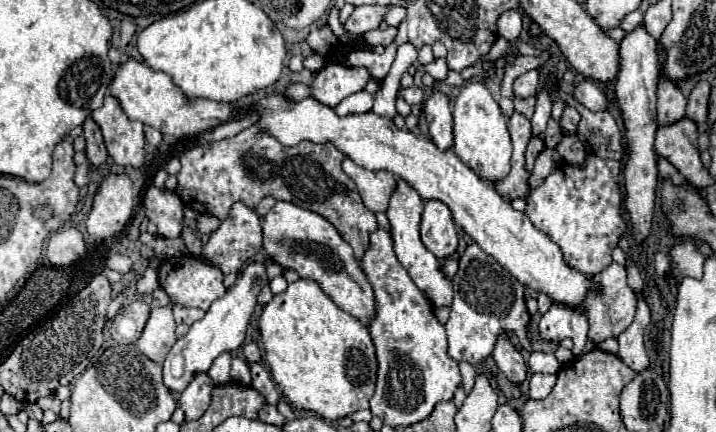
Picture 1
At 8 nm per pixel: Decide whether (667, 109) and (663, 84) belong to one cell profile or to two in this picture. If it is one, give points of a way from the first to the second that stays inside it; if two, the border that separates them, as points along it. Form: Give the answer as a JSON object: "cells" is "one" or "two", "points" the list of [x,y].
{"cells":"one","points":[[663,97]]}

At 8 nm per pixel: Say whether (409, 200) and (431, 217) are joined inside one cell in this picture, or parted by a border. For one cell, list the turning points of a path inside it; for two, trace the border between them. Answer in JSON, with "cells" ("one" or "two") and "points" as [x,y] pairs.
{"cells":"two","points":[[425,201],[421,223],[422,242],[440,262]]}

